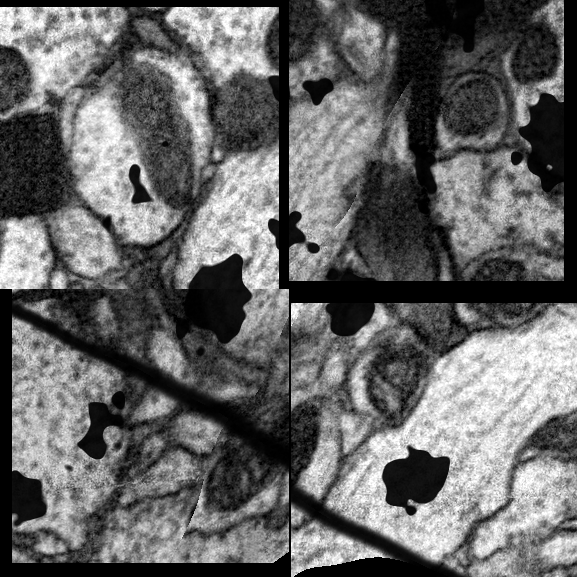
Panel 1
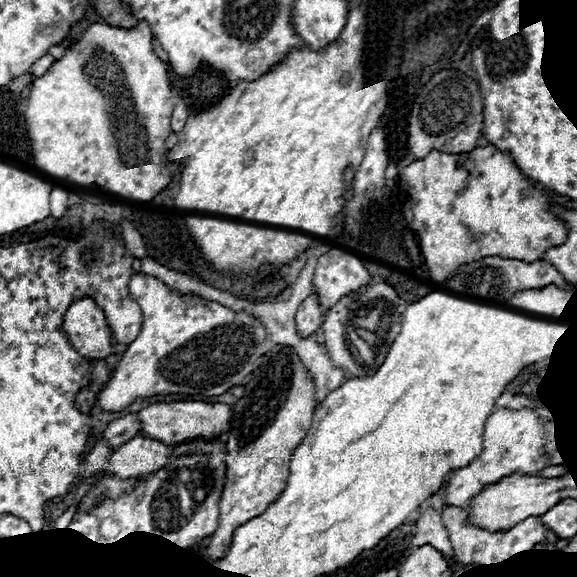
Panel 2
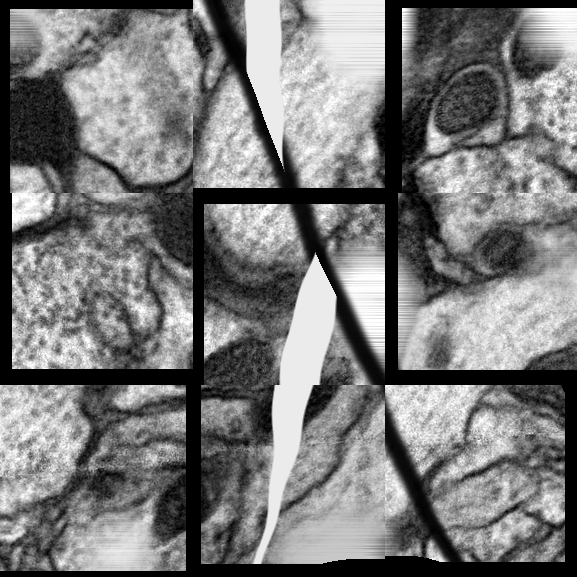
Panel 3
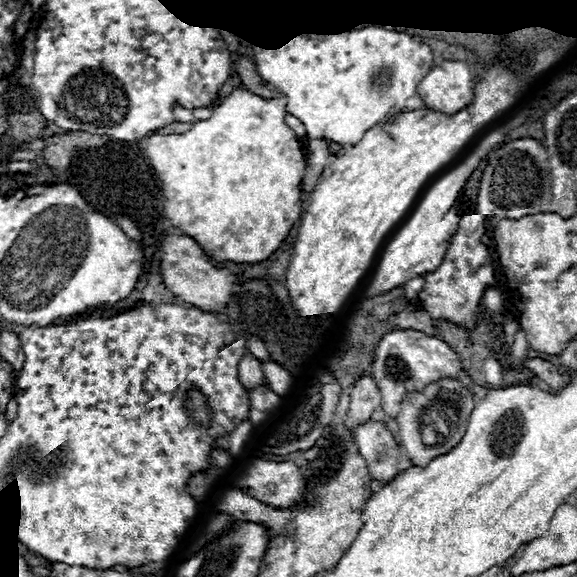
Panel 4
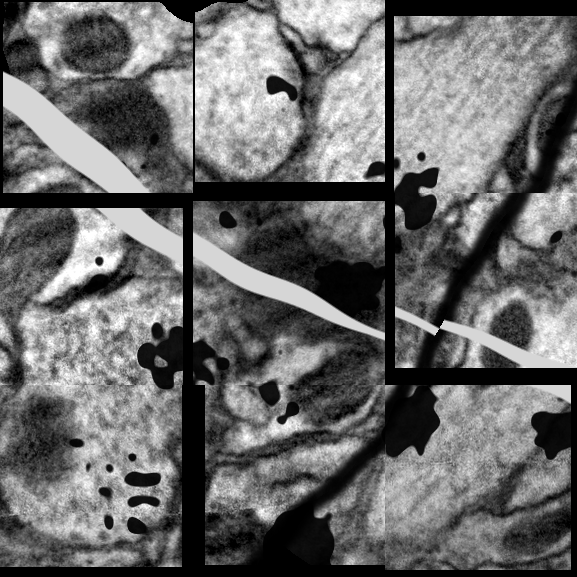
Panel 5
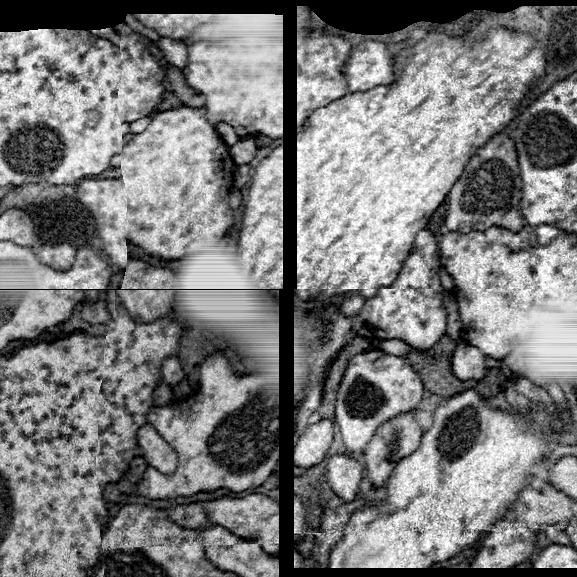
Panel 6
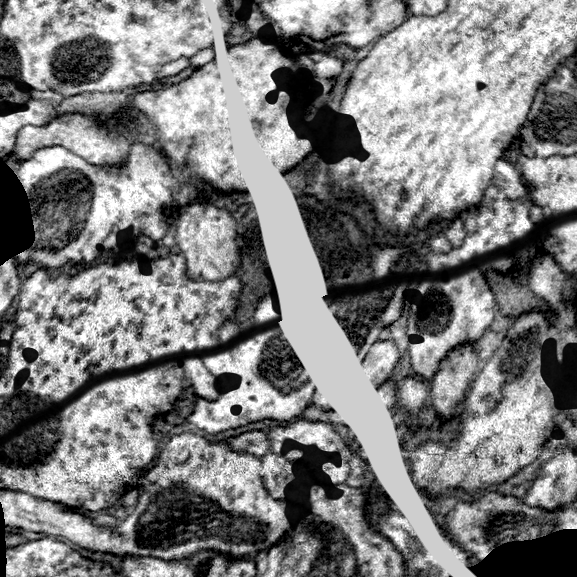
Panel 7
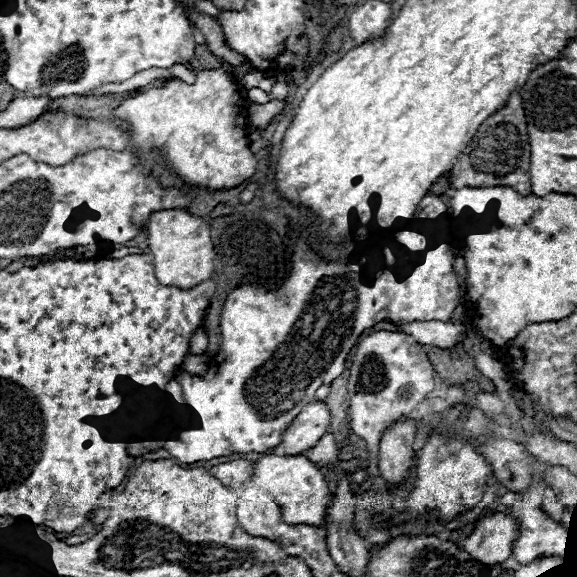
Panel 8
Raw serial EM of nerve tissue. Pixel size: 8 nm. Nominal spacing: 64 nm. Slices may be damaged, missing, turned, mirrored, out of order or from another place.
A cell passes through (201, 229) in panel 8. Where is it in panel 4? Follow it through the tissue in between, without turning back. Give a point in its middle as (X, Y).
(187, 270)

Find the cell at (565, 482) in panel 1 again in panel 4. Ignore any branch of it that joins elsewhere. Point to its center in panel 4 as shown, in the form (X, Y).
(573, 533)

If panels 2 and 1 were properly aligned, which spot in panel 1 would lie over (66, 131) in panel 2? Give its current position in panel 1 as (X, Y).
(105, 159)

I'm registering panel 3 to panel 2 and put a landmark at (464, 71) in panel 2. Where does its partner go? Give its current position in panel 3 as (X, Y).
(491, 66)

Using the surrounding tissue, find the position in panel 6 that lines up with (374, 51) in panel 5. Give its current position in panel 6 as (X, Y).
(318, 132)

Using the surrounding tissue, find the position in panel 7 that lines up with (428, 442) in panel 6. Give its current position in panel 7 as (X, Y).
(490, 359)

